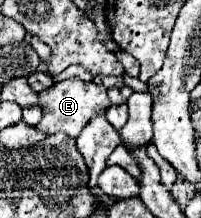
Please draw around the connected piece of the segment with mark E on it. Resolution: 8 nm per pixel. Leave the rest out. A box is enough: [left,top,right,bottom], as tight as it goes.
[37,78,111,138]

